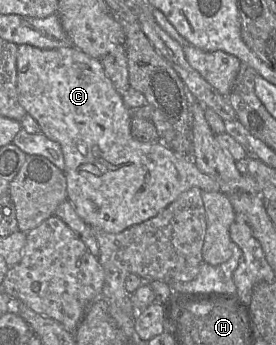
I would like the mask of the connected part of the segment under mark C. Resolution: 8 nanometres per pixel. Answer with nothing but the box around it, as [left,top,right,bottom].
[17,44,260,233]

